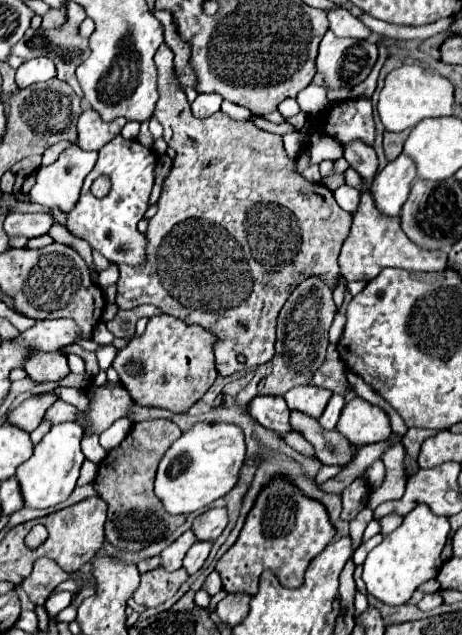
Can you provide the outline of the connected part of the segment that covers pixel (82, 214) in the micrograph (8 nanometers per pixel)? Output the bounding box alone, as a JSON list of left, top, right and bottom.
[66,135,157,267]

